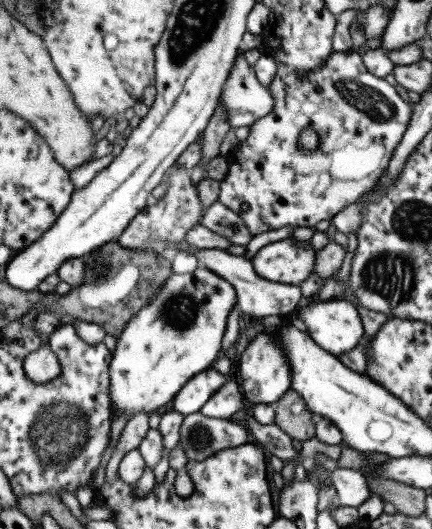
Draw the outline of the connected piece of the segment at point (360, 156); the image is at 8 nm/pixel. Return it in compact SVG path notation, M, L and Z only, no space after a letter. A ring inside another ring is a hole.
M346 50L344 52L333 52L327 62L320 68L309 70L309 72L296 72L291 66L278 62L278 69L273 81L268 86L274 100L274 110L260 118L252 124L248 137L234 148L233 152L227 156L229 170L224 180L220 182L219 201L240 215L244 221L246 228L253 234L257 235L269 230L276 230L283 226L291 226L295 229L299 226L314 227L320 220L331 220L331 218L344 210L347 206L354 204L357 200L375 186L381 180L381 176L386 172L390 159L396 150L397 145L402 140L403 134L406 132L407 126L411 121L412 111L410 104L406 100L402 100L396 90L384 78L378 78L368 72L363 63L363 58L354 50ZM313 128L320 137L319 147L314 152L304 152L299 149L299 134L303 130Z

